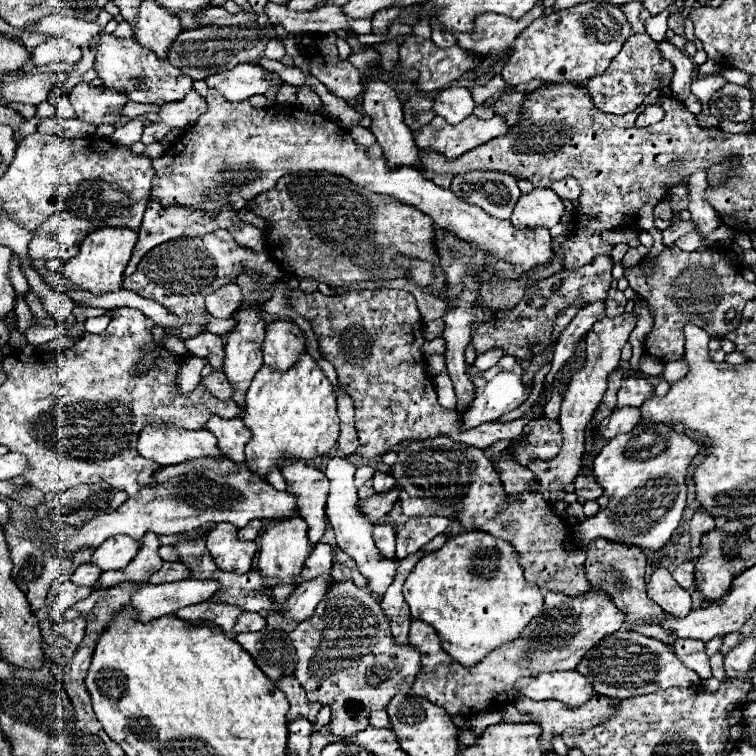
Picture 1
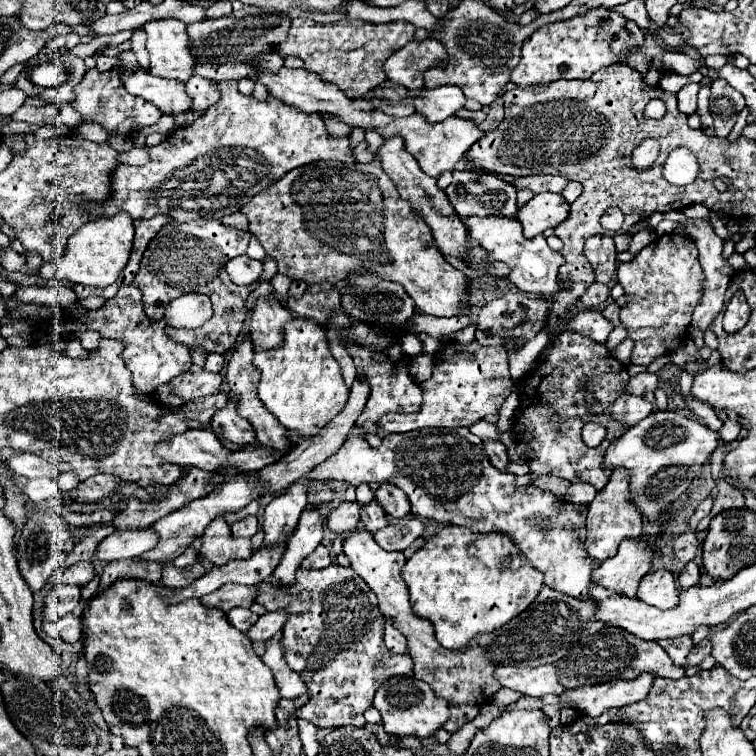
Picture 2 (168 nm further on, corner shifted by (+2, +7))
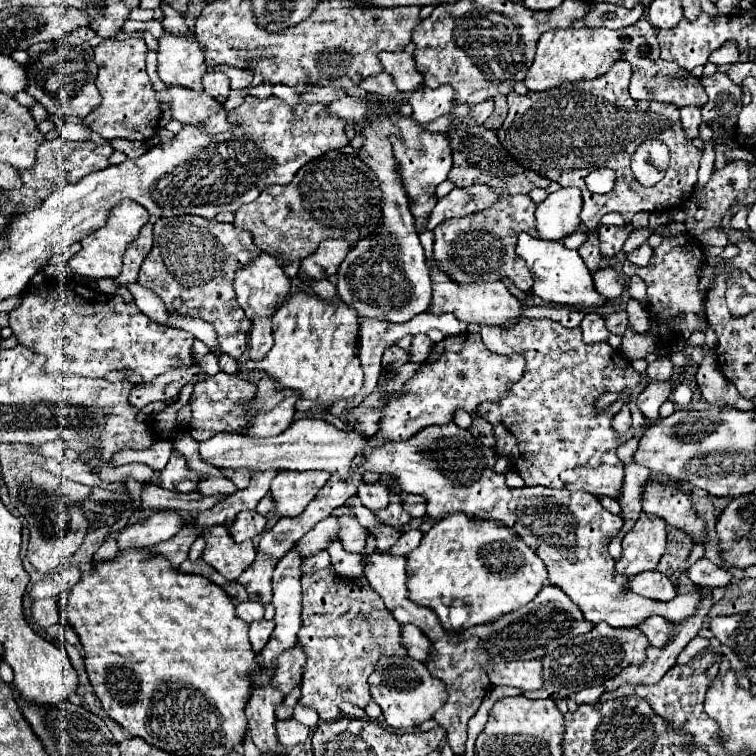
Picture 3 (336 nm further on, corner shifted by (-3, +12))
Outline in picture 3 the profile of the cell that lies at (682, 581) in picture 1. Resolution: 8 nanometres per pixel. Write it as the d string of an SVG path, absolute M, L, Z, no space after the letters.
M702 558L688 570L688 578L702 588L726 588L734 576L726 568Z

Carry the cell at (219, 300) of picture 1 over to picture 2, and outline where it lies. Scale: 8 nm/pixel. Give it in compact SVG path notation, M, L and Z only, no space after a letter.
M277 273L277 275L271 279L271 285L273 285L273 295L275 295L275 297L281 297L281 295L287 295L291 281L289 281L289 277Z

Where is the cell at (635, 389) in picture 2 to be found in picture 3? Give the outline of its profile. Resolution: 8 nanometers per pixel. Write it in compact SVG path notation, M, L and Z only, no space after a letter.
M658 358L656 362L648 364L646 374L650 376L650 380L668 380L672 374L674 364L670 362L670 358Z

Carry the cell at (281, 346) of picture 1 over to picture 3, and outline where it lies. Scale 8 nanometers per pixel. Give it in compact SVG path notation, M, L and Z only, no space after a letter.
M260 252L254 260L248 264L240 266L234 278L234 290L236 290L236 300L246 312L246 316L252 320L252 334L250 334L250 358L252 360L262 360L266 352L272 348L272 332L270 332L270 320L276 308L286 300L288 290L290 290L290 280L284 274L284 266L278 262L278 256Z

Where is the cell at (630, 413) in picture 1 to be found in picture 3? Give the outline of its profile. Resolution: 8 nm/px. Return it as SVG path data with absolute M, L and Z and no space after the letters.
M654 380L654 382L650 382L644 388L644 392L638 396L636 404L638 404L638 408L642 410L642 414L646 418L656 420L660 406L668 400L672 390L674 390L674 382L672 380Z

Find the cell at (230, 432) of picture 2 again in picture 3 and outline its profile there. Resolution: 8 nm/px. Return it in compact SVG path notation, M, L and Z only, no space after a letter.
M264 376L258 384L258 396L254 400L254 424L244 434L250 438L258 438L258 440L268 438L268 436L278 436L294 420L296 400L298 400L298 392L292 392L288 388L278 390L276 380L272 376Z

